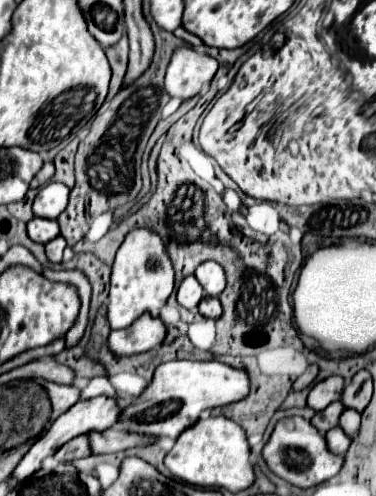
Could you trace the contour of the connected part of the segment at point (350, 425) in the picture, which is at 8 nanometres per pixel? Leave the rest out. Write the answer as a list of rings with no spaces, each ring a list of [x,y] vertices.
[[[344,409],[340,415],[340,427],[344,429],[346,435],[356,437],[358,429],[360,429],[360,413],[352,411],[352,409]]]

